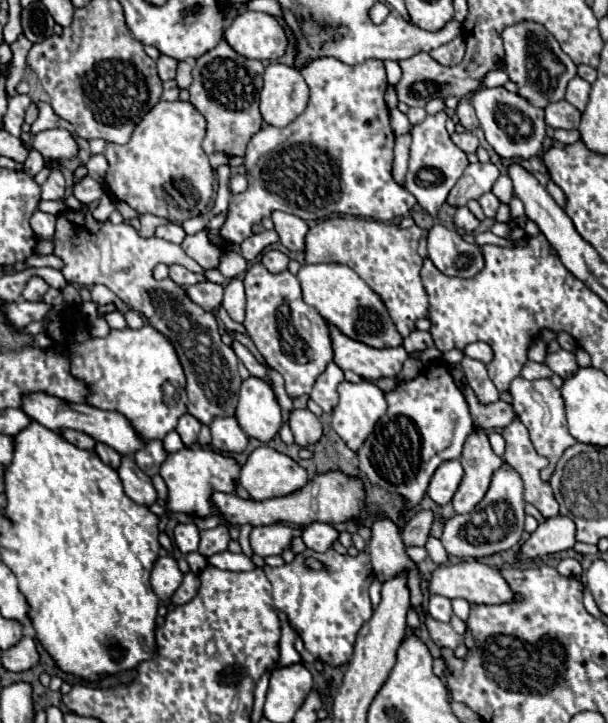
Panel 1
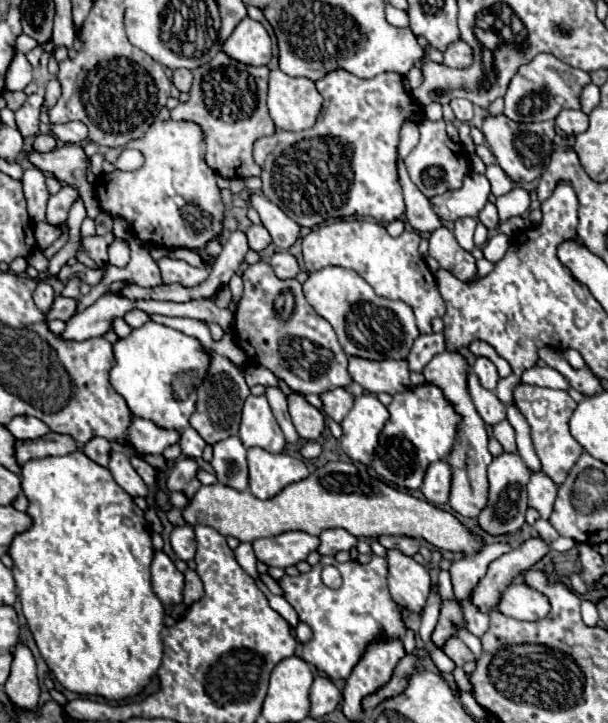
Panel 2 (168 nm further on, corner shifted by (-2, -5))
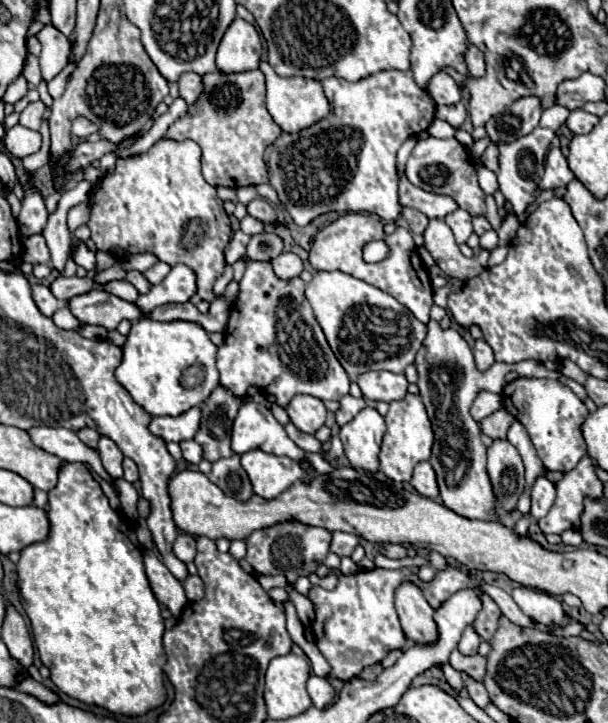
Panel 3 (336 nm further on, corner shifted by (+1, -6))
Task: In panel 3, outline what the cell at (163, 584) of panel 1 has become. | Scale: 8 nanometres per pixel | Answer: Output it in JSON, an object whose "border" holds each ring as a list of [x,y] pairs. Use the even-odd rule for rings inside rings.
{"border":[[[151,550],[145,552],[145,574],[149,578],[151,590],[159,604],[167,606],[175,618],[181,616],[183,606],[187,604],[181,582],[167,570],[167,566],[159,560],[159,556]]]}

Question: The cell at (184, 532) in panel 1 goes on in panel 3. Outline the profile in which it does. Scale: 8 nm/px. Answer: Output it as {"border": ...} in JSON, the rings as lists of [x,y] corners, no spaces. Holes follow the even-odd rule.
{"border":[[[179,532],[173,544],[173,554],[181,560],[181,562],[191,562],[195,558],[195,538],[191,534]]]}

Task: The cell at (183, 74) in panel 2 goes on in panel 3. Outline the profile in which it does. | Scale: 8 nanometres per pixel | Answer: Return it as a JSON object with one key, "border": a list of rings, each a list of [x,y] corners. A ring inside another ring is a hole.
{"border":[[[183,72],[177,84],[179,84],[179,96],[187,104],[193,104],[193,100],[197,100],[197,92],[201,92],[201,76],[195,72]]]}

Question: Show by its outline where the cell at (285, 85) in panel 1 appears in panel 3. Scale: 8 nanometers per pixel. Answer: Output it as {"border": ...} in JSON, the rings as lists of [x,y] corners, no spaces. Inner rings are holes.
{"border":[[[263,60],[259,70],[265,74],[265,82],[267,82],[267,110],[271,114],[271,118],[275,120],[275,124],[283,130],[283,132],[299,132],[303,128],[313,126],[315,122],[319,122],[321,118],[325,118],[331,110],[323,88],[317,80],[311,78],[281,78],[275,74],[275,70]]]}

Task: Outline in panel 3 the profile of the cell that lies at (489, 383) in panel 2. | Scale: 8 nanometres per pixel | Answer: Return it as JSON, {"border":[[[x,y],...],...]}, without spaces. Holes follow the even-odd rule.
{"border":[[[477,340],[477,342],[475,342],[473,354],[475,354],[475,364],[477,364],[477,368],[479,368],[481,372],[485,372],[485,370],[495,362],[495,360],[493,360],[493,350],[491,350],[491,346],[489,346],[485,340]]]}

